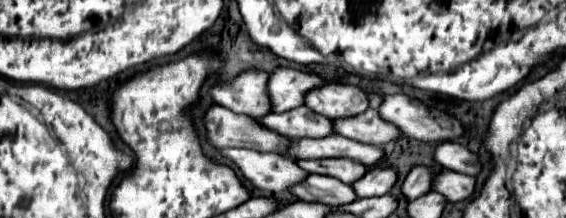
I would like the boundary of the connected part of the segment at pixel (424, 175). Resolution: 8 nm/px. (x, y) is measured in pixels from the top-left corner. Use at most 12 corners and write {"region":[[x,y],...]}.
{"region":[[416,166],[402,182],[406,200],[430,192],[432,168]]}

